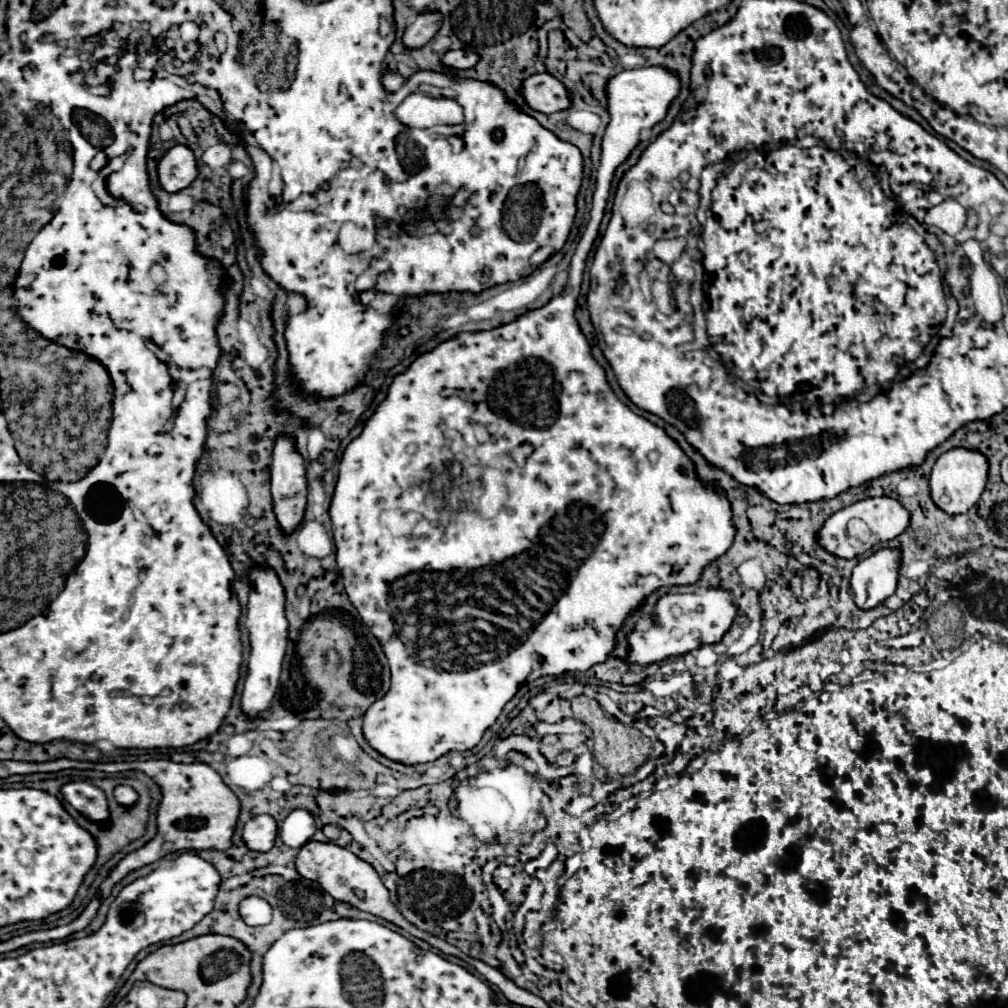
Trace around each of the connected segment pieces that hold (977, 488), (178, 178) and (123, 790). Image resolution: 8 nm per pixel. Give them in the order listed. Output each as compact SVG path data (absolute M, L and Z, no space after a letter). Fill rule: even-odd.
M955 447L955 449L945 451L937 459L931 479L929 479L933 501L937 503L937 507L941 507L943 511L947 511L951 515L967 513L981 497L981 493L987 485L987 473L989 473L989 461L981 451L963 449L963 447Z
M175 145L159 163L159 181L169 193L189 187L197 175L197 161L187 145Z
M127 785L117 787L117 803L123 805L125 809L133 807L137 803L137 799L139 799L139 795L137 795L137 791L133 787L127 787Z

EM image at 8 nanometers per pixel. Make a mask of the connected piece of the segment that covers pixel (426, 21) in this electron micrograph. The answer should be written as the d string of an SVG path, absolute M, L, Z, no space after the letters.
M425 11L425 13L419 13L417 19L413 19L407 29L405 29L405 35L403 35L403 43L411 49L419 49L423 45L427 45L435 33L439 31L443 23L443 15L439 11Z

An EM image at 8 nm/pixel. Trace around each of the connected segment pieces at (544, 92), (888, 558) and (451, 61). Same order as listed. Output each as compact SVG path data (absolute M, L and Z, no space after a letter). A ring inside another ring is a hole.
M549 73L527 77L523 81L521 95L531 109L541 113L555 113L571 107L567 87Z
M879 549L859 561L853 569L851 591L857 607L869 609L883 603L897 589L901 567L901 551L899 549Z
M457 49L457 51L447 51L441 61L443 61L443 65L453 67L453 69L471 69L479 61L479 55L473 51Z

